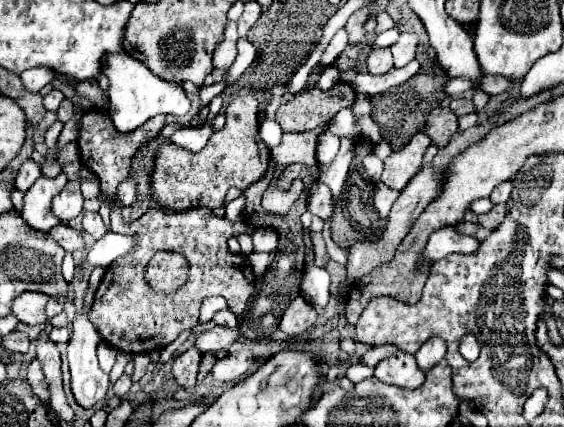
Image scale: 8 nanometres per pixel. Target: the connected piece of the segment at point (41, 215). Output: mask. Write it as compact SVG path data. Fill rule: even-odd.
M58 174L56 178L40 176L32 188L24 194L24 210L22 216L26 224L38 228L40 232L48 232L58 224L56 216L52 214L52 198L66 186L66 174Z

